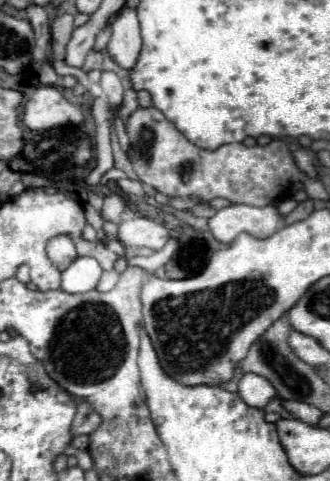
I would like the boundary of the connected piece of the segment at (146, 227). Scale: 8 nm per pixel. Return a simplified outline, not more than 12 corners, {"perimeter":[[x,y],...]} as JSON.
{"perimeter":[[124,221],[124,247],[158,251],[168,229],[154,221]]}

